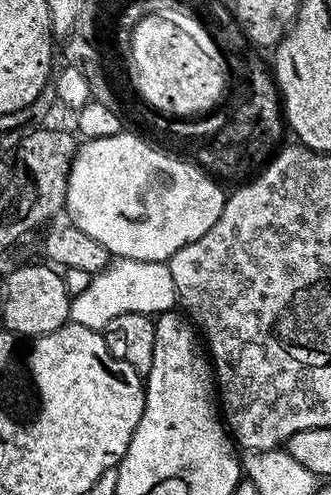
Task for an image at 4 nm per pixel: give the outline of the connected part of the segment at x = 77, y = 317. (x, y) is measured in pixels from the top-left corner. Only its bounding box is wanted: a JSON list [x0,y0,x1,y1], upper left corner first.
[68,260,178,332]

